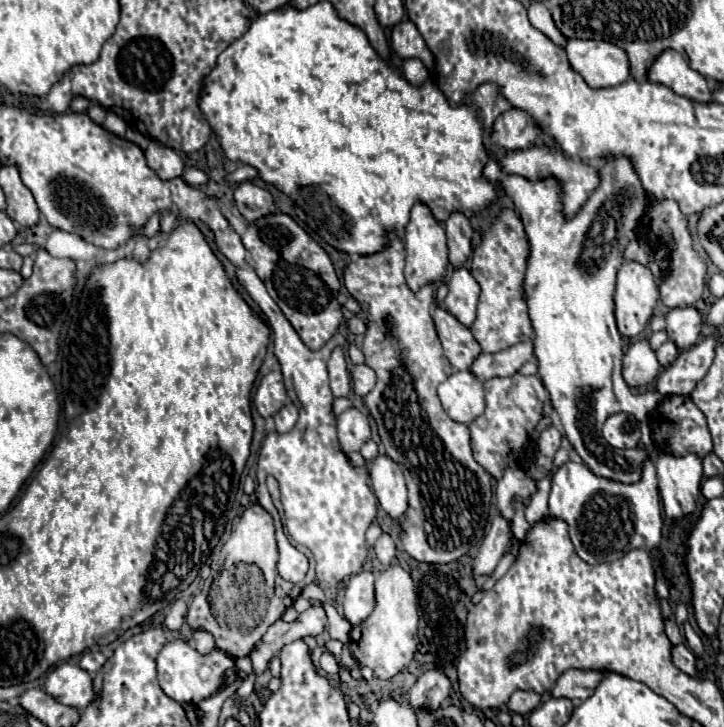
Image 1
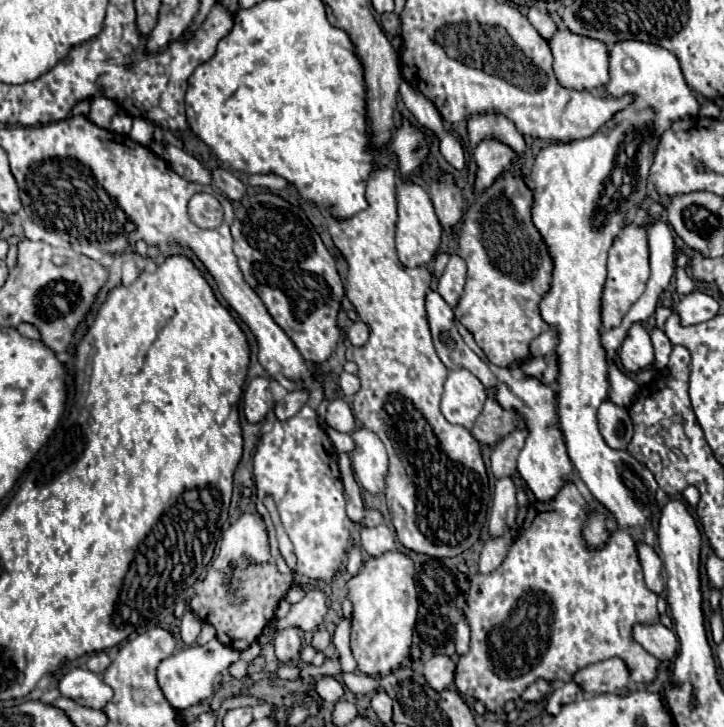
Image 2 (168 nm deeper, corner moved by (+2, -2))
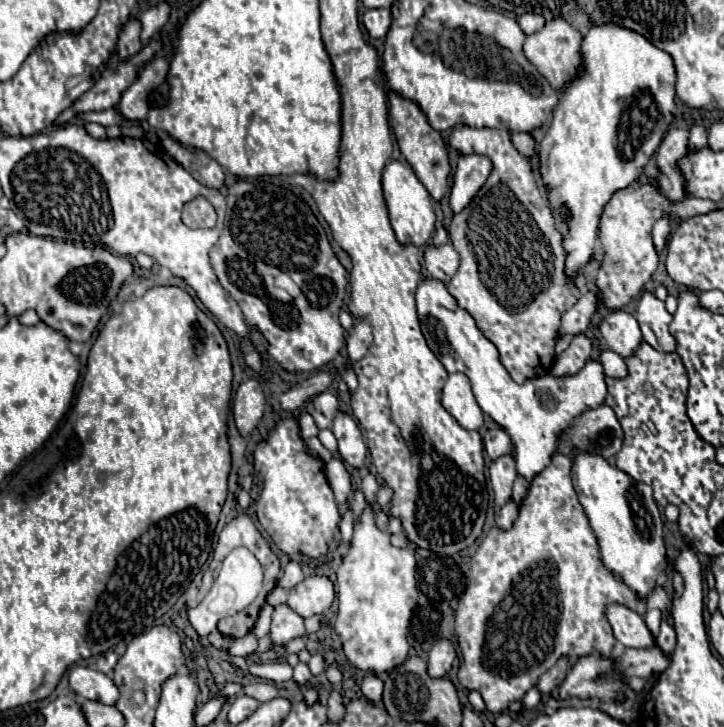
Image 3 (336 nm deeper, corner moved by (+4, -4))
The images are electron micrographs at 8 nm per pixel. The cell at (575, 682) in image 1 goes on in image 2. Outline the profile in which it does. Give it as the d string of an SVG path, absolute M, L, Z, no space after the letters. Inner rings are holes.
M621 658L591 664L575 674L575 682L585 692L621 692L629 684L629 670Z

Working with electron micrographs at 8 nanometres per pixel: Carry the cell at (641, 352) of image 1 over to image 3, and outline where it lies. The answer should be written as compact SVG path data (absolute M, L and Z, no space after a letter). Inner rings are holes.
M625 310L609 312L605 316L605 320L601 322L599 330L601 330L601 336L605 338L607 346L623 358L633 356L643 340L635 316L631 316Z

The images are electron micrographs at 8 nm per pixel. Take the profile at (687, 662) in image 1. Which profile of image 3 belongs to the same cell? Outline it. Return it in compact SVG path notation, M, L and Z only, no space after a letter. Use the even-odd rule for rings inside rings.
M613 604L607 608L607 618L621 646L625 648L653 648L655 646L655 638L651 630L647 628L645 620L637 612L625 606Z

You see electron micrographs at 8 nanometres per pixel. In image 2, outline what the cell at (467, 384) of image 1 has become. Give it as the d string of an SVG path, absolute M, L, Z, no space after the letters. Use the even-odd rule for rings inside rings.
M463 368L451 370L441 398L441 414L451 424L473 428L477 416L483 410L485 400L487 392L479 378L475 378L469 370Z

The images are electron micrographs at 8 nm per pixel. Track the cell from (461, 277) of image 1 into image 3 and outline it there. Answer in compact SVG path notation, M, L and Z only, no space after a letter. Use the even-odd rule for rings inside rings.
M445 244L439 248L435 246L425 248L425 262L427 262L425 266L429 276L437 278L443 284L447 284L449 278L453 278L459 268L459 256L451 244Z

